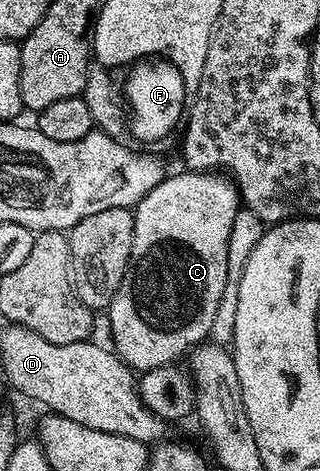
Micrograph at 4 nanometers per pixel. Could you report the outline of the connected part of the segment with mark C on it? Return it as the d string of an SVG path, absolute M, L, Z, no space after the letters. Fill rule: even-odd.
M183 171L165 176L158 187L151 189L139 203L134 206L134 243L130 247L130 259L126 267L126 275L114 295L114 299L109 303L106 316L108 325L112 328L112 341L114 352L129 369L133 371L143 371L171 365L179 362L180 356L191 354L197 345L205 344L209 340L212 328L214 327L214 315L218 312L218 303L222 303L222 291L226 291L226 279L230 276L228 269L228 248L232 245L232 228L236 225L236 212L241 212L242 202L240 191L232 184L232 178L219 172L198 173L195 171Z

